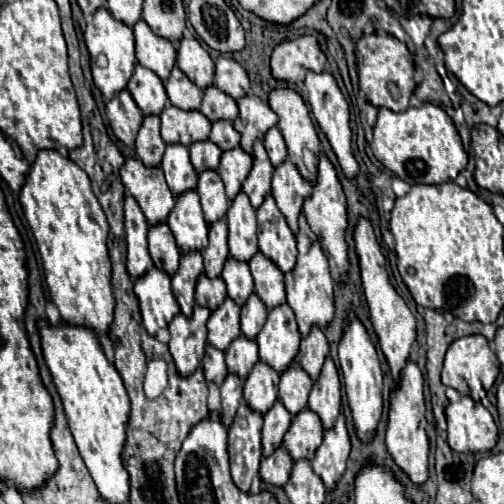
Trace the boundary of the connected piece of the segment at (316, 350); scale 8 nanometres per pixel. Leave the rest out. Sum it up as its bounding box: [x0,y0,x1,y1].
[296,328,328,380]

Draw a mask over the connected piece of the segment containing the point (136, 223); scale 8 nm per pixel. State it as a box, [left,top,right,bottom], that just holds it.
[124,196,154,280]

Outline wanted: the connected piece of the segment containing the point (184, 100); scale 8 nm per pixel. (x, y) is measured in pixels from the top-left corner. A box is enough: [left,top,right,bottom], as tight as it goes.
[166,66,202,110]

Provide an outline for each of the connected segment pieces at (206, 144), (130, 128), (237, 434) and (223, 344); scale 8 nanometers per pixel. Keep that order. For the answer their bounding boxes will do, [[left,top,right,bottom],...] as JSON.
[[190,140,222,174],[106,90,144,148],[228,402,262,492],[208,298,240,352]]

